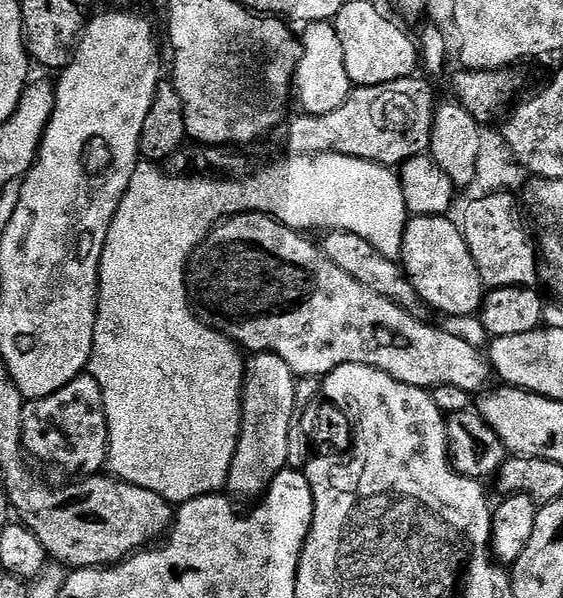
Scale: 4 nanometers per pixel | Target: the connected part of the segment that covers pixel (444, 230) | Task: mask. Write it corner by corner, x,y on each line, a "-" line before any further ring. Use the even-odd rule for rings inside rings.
445,215
407,219
400,263
423,305
447,316
472,316
482,307
484,285
461,227

